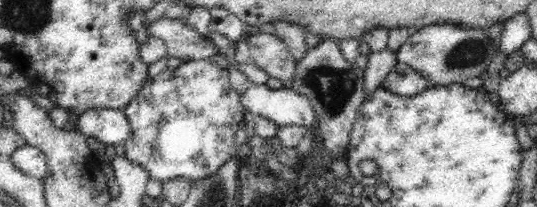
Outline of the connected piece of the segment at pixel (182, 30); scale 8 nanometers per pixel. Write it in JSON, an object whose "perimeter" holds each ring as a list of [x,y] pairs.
{"perimeter":[[[160,17],[145,26],[147,35],[162,39],[168,49],[168,57],[188,61],[209,60],[219,49],[209,37],[195,31],[183,22],[183,18]]]}

